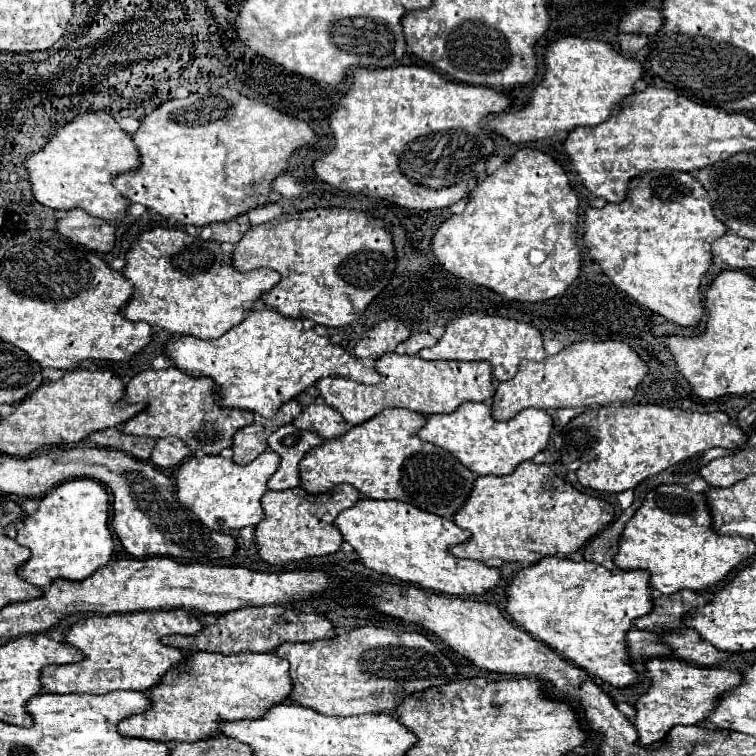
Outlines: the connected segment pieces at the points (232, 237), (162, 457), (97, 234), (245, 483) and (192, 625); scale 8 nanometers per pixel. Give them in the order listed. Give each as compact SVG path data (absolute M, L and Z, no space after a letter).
M245 214L229 220L229 222L217 222L217 224L211 224L211 240L217 240L217 242L231 242L231 244L237 244L241 240L241 236L249 230L249 220Z
M161 438L161 440L157 440L157 444L149 456L149 462L159 468L171 468L171 466L181 464L189 454L191 454L191 450L185 446L183 440Z
M73 208L65 218L59 218L55 232L95 252L109 252L115 242L115 228L105 220L97 220L87 212L81 212L81 208Z
M271 450L259 454L247 466L239 466L221 456L191 456L179 466L175 476L177 500L211 530L227 532L255 526L263 518L261 496L267 492L267 480L277 470L279 460L281 458Z
M151 610L151 612L131 612L131 614L93 614L93 616L83 616L79 618L65 634L65 642L69 646L75 646L77 650L83 652L83 660L75 662L75 664L55 664L55 666L45 666L41 670L41 684L45 692L53 692L53 694L105 694L105 692L113 692L113 690L149 690L151 686L155 686L163 674L179 664L181 660L185 660L185 654L181 650L169 648L165 644L161 644L163 636L169 634L195 634L201 630L201 624L197 620L195 614L187 612L187 610Z

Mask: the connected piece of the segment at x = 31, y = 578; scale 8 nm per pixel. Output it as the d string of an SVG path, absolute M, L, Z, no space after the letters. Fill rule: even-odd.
M67 480L53 488L39 504L37 512L23 520L23 528L17 530L17 542L31 550L31 556L17 574L33 586L45 588L55 578L83 580L97 568L105 566L113 552L113 538L107 526L109 520L109 494L107 490L89 480Z

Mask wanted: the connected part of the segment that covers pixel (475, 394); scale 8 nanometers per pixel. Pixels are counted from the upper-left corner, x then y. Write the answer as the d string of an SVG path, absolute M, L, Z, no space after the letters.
M387 352L375 362L381 382L375 386L363 386L347 378L321 378L315 388L325 404L335 408L345 422L361 424L387 408L407 408L419 414L449 414L459 404L475 400L483 402L495 394L491 386L491 364L489 362L457 362L457 360L437 360L429 362L421 356L403 356L397 352Z

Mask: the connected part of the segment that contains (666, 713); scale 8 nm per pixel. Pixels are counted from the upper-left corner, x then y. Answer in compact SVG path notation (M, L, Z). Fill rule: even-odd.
M651 658L645 662L645 670L649 674L651 686L643 696L639 696L635 704L637 714L633 720L639 734L637 742L645 748L653 748L663 742L669 730L677 724L701 724L711 712L715 698L741 682L739 672L695 666L679 658Z

